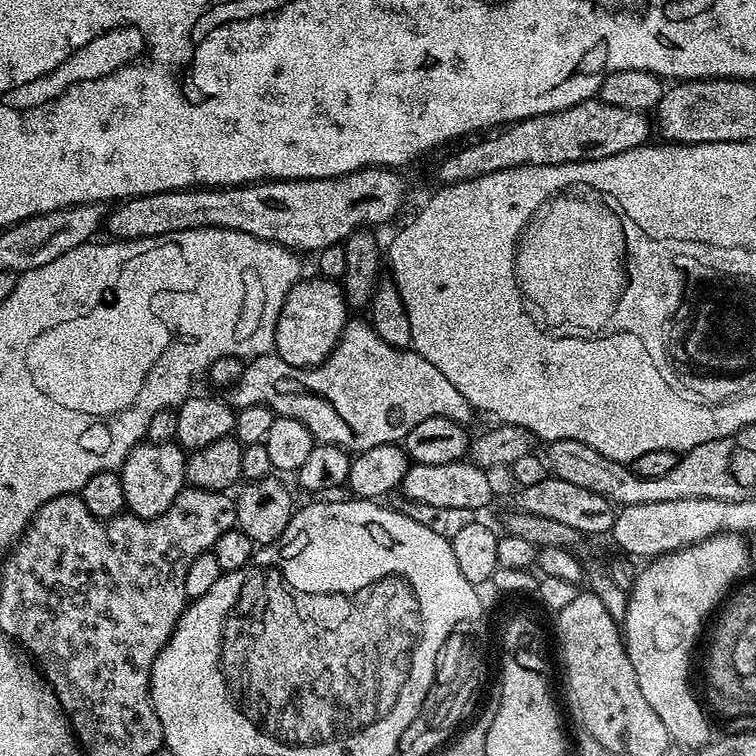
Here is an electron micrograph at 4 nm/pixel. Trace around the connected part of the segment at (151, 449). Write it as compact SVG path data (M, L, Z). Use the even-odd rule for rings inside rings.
M176 442L136 444L134 450L130 450L130 454L124 459L123 466L118 469L127 511L143 520L153 520L166 514L166 510L170 510L174 498L178 498L178 494L186 486L185 459L185 450Z

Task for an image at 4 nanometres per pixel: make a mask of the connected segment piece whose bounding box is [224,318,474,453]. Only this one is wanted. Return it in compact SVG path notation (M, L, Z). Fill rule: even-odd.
M356 318L349 319L348 324L344 328L344 333L340 336L340 343L337 344L335 350L317 368L295 368L286 362L282 362L282 358L275 354L255 356L254 359L245 363L242 377L235 383L235 386L225 391L224 396L227 403L238 410L241 408L252 408L254 405L262 405L271 409L276 416L294 418L296 421L302 422L319 443L336 444L339 448L351 450L353 453L365 452L374 446L400 444L406 438L406 434L410 434L410 430L414 430L414 426L418 426L418 422L426 422L426 418L441 416L442 418L450 418L454 422L468 426L471 425L472 416L474 417L472 405L466 402L466 398L462 398L462 394L458 394L458 390L454 390L454 385L447 380L446 374L442 374L442 370L438 370L430 362L426 362L426 358L422 358L417 352L402 348L391 348L386 342L382 342L382 338L372 329L371 323L367 319L356 320Z

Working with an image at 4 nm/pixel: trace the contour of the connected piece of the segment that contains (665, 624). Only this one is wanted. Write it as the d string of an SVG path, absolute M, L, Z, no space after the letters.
M740 534L711 536L689 548L649 559L645 563L648 565L635 573L630 591L626 618L622 625L624 649L628 651L630 666L634 666L634 674L638 674L638 687L646 697L646 702L650 702L654 714L658 714L658 718L662 718L666 725L669 741L681 744L687 750L702 749L713 739L712 728L704 717L705 705L700 705L692 697L692 688L688 685L688 659L704 628L704 619L717 611L718 605L729 595L728 587L743 574L748 564L748 548L744 540L745 537Z

